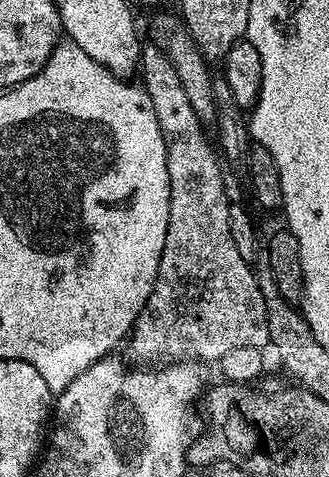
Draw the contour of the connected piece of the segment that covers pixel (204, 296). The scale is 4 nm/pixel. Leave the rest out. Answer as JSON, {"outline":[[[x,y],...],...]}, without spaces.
{"outline":[[[147,44],[140,52],[141,83],[150,95],[156,122],[160,122],[166,140],[170,205],[156,282],[128,337],[129,359],[134,359],[138,366],[165,366],[187,357],[198,362],[218,362],[236,346],[265,349],[270,335],[264,296],[260,294],[251,261],[240,258],[232,238],[232,200],[226,197],[219,153],[211,137],[209,140],[202,133],[204,125],[180,86],[176,66],[172,66],[157,44]]]}

